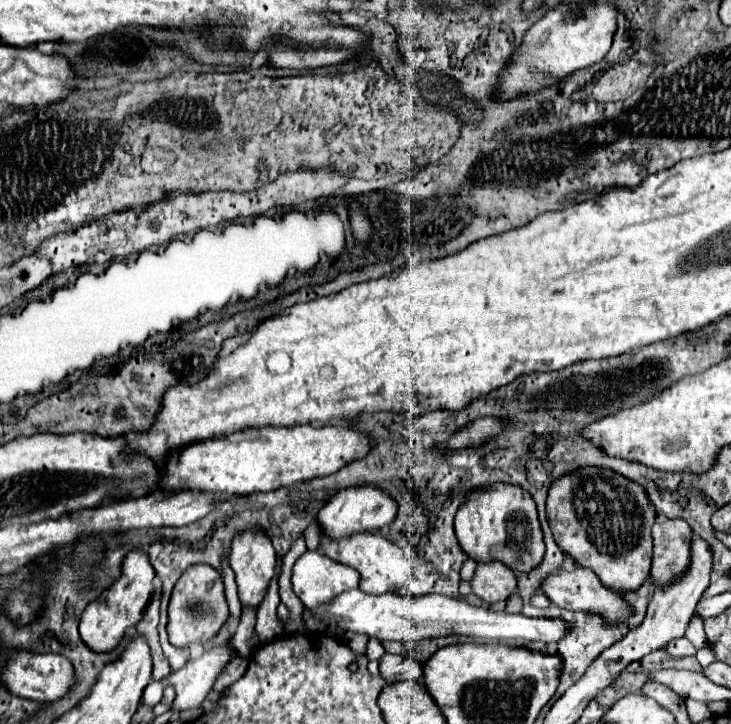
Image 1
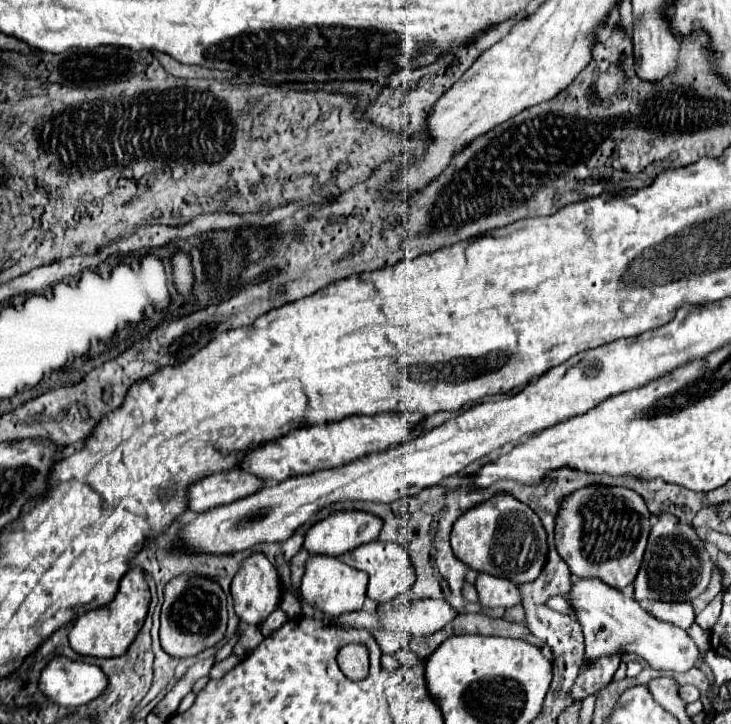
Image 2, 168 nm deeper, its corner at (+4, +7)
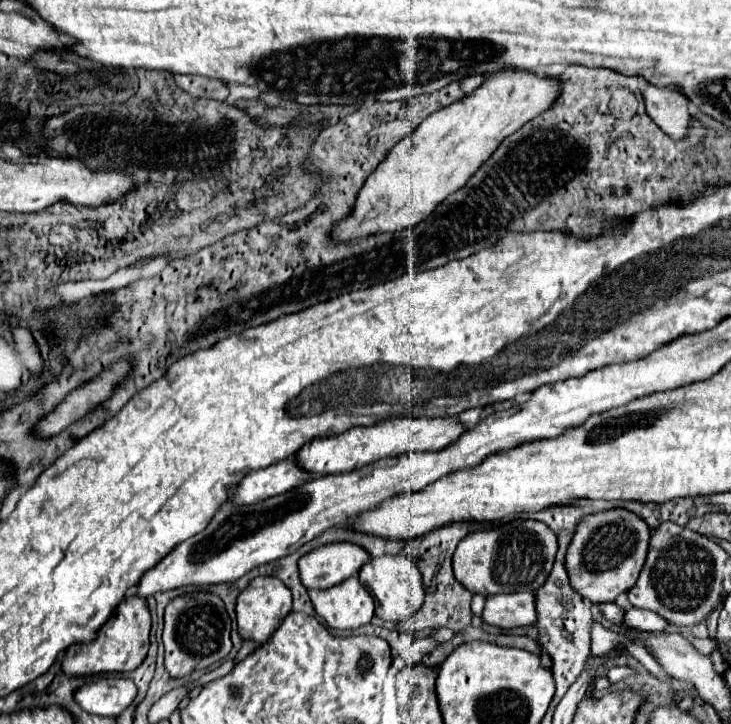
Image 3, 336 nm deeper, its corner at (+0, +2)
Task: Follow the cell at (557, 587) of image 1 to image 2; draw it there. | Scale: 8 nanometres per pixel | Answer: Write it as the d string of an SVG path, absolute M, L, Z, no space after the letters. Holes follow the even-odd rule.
M576 578L568 598L586 638L584 664L590 664L602 656L638 654L654 670L688 672L698 662L698 648L686 630L656 620L634 598L626 598L620 590L606 586L598 578Z

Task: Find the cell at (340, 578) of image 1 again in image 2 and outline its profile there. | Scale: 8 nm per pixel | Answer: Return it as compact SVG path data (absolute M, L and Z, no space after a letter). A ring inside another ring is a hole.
M310 556L306 562L306 572L304 572L300 590L302 590L304 600L310 606L314 606L326 614L340 616L340 614L362 610L364 600L366 600L366 582L368 582L368 576L364 572L352 570L352 566L346 566L338 558Z

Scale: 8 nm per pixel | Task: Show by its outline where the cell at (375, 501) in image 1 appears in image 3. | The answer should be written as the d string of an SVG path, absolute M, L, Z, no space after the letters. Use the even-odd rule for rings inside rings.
M350 541L326 543L298 561L300 579L308 589L328 589L360 571L370 561L370 553Z

